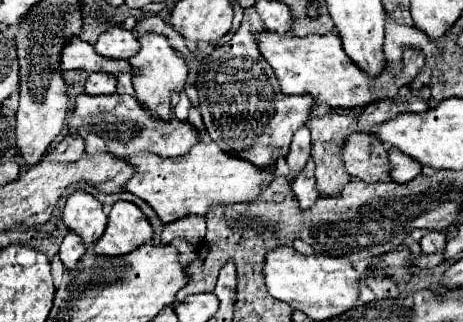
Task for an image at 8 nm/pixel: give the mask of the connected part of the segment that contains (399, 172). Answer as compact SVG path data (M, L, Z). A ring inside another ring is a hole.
M396 147L390 149L390 165L392 165L392 179L396 183L404 183L422 173L422 165Z

